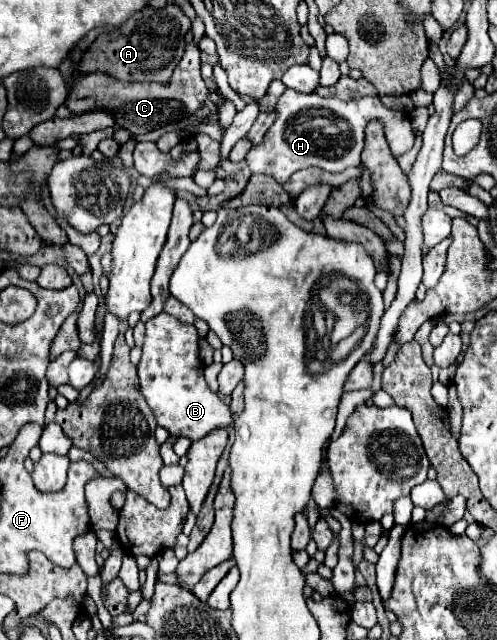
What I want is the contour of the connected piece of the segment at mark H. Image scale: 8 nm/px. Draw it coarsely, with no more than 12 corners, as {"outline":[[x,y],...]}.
{"outline":[[287,89],[251,173],[357,167],[373,119],[393,157],[411,115],[379,97],[341,101]]}

